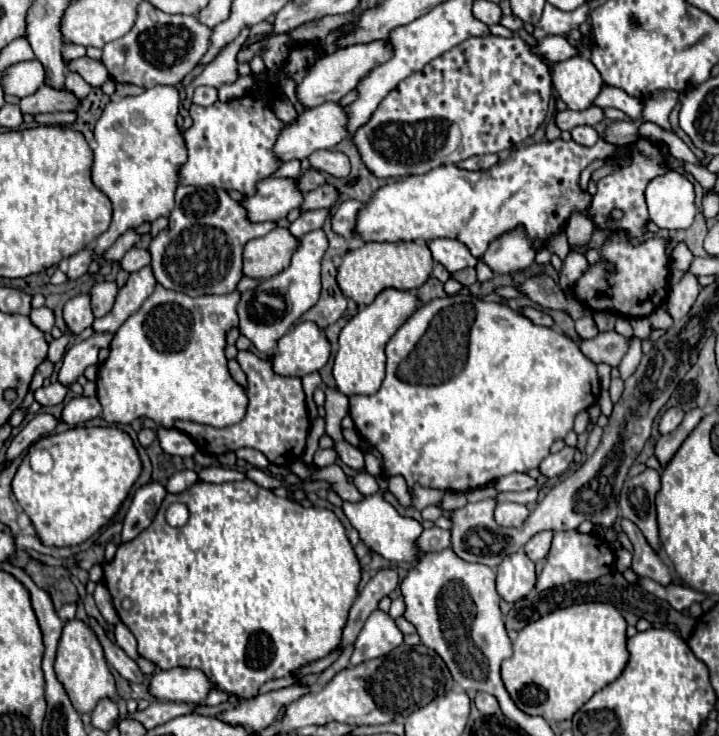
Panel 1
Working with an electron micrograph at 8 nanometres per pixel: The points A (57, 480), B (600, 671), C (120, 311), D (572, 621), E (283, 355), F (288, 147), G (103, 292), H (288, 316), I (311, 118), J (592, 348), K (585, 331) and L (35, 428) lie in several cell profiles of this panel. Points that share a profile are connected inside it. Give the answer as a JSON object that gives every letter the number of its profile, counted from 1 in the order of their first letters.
{"A":1,"B":2,"C":3,"D":2,"E":4,"F":5,"G":6,"H":7,"I":5,"J":8,"K":9,"L":10}

